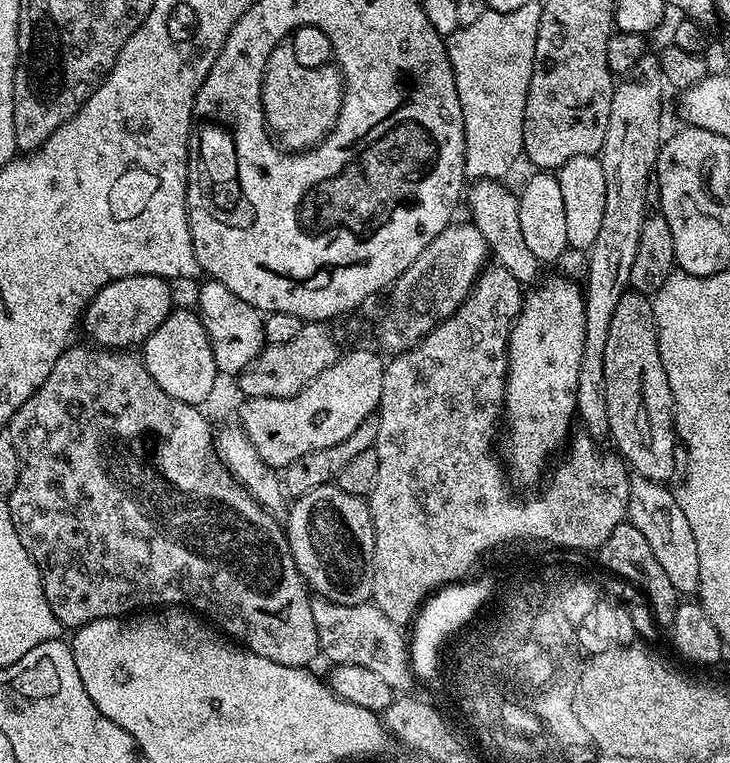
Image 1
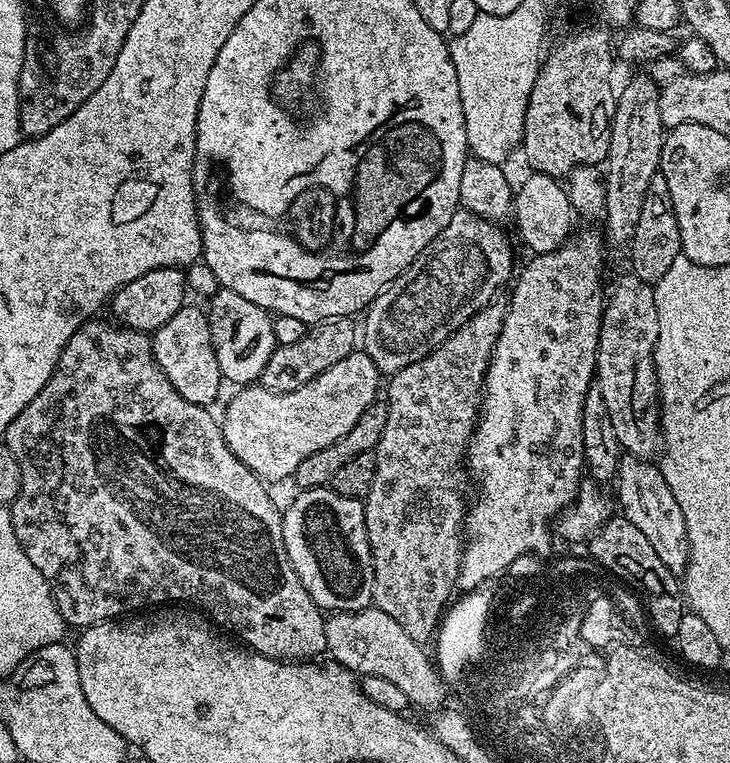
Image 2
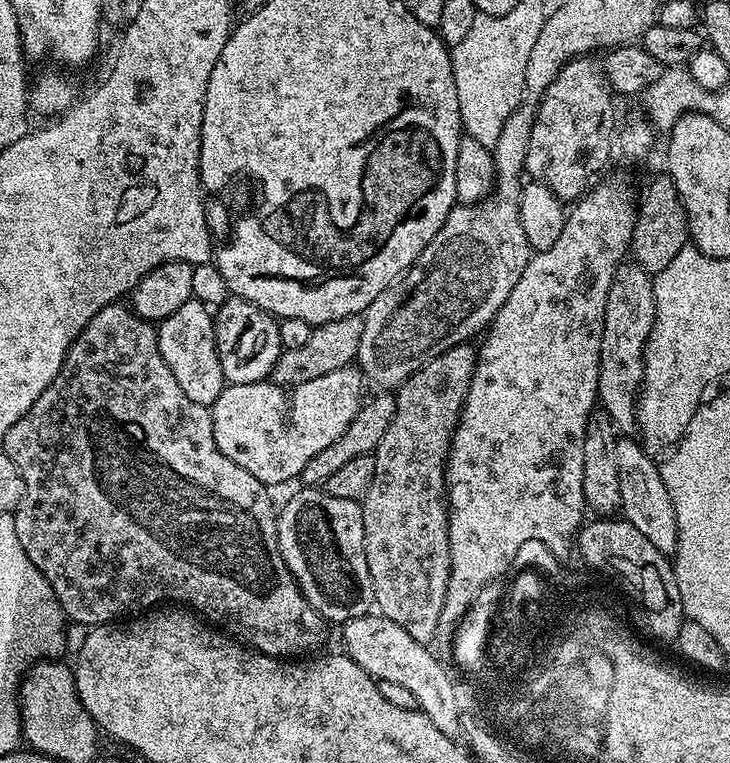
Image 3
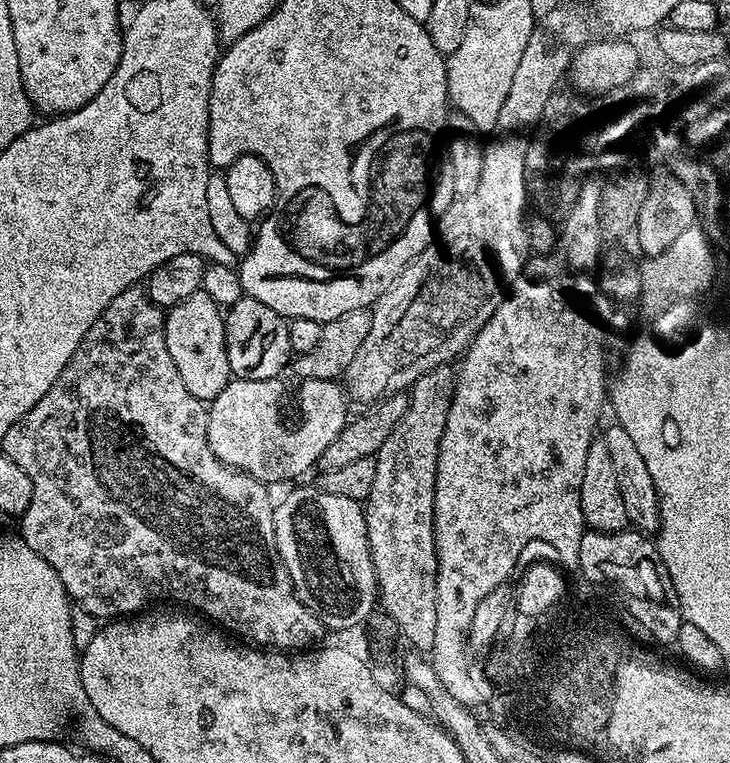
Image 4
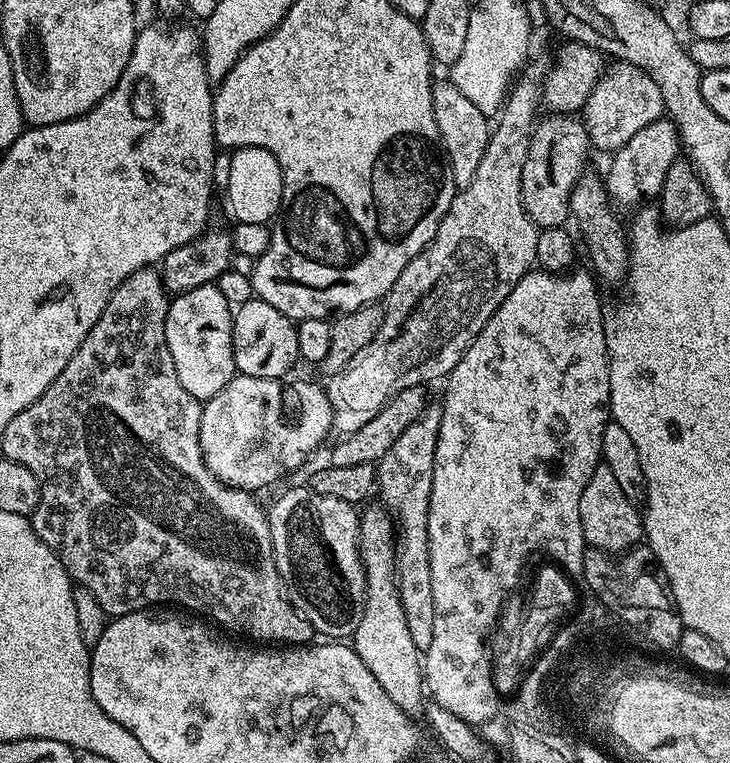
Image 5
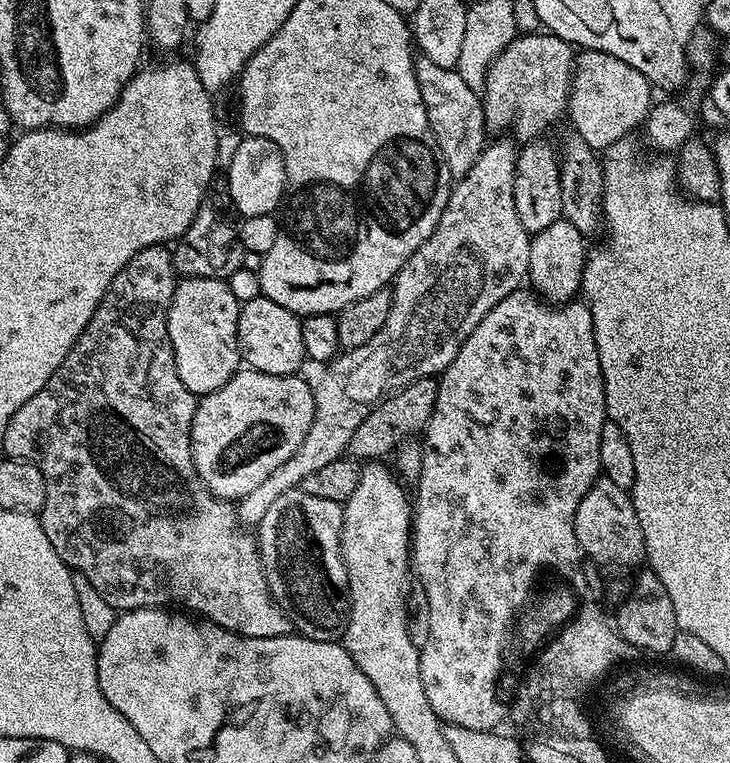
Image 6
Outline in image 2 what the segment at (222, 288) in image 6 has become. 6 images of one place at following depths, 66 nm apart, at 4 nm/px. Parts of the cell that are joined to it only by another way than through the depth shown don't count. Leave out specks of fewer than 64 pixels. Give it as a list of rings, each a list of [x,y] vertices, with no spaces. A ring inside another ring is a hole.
[[[203,307],[180,308],[178,314],[174,314],[170,322],[166,322],[166,326],[162,326],[154,333],[151,341],[154,358],[166,374],[166,378],[170,378],[174,390],[178,390],[178,394],[182,394],[186,402],[212,406],[220,392],[222,377],[210,338],[207,311]]]

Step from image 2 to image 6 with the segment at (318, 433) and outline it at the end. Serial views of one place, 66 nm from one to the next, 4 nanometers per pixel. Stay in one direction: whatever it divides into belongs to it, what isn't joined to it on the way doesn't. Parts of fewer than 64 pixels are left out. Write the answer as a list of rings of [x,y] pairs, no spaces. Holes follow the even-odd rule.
[[[241,367],[218,390],[199,397],[192,419],[192,463],[197,473],[212,484],[228,488],[227,499],[239,502],[278,470],[302,446],[312,425],[316,397],[313,385],[303,380],[303,375],[275,376],[260,372],[257,368]]]

